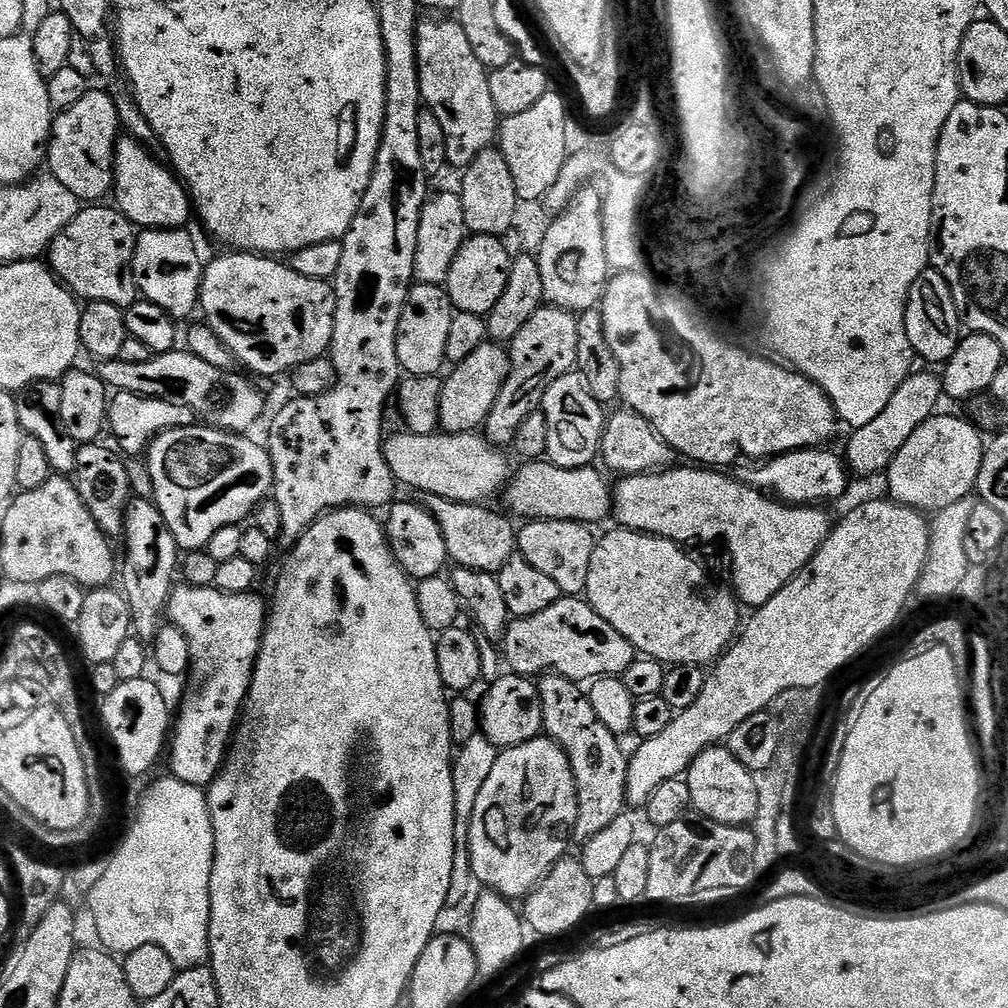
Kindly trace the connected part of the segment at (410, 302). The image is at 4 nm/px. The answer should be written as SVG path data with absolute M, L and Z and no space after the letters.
M413 283L412 287L408 290L408 297L406 302L402 306L402 318L398 322L398 338L396 339L396 345L398 346L398 362L400 363L401 369L407 375L410 376L435 376L441 370L440 367L445 367L446 361L444 355L446 354L446 338L450 335L450 322L454 315L454 309L452 307L452 299L448 297L447 291L441 285L438 284L418 284Z

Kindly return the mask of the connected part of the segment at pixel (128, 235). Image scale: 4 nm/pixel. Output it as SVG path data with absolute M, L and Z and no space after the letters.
M84 206L80 213L53 238L46 253L46 263L52 273L84 302L110 302L127 309L138 299L132 259L136 249L138 229L115 206Z

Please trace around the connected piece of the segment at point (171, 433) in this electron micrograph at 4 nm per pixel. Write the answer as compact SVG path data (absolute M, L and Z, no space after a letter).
M207 426L168 428L152 437L146 449L148 480L152 483L151 499L162 518L166 518L166 526L170 526L170 534L174 534L177 548L188 552L207 549L210 538L214 538L222 526L243 525L257 506L269 499L272 492L272 463L268 449L263 443L255 444L248 438L244 434Z

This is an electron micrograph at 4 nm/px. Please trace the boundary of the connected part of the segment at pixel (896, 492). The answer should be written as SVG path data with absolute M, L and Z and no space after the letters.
M932 416L892 459L884 476L889 499L919 512L937 512L973 495L985 447L985 441L982 442L979 432L968 421L958 416Z

